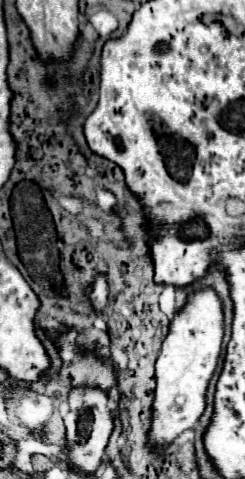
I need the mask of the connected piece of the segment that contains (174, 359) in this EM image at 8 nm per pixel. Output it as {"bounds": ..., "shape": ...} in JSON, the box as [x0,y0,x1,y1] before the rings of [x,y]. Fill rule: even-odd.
{"bounds":[150,288,224,450],"shape":[[[214,288],[188,294],[184,306],[174,314],[170,332],[156,362],[156,400],[152,412],[150,440],[156,450],[168,446],[178,434],[194,428],[206,410],[206,390],[216,370],[224,336],[224,304]]]}

